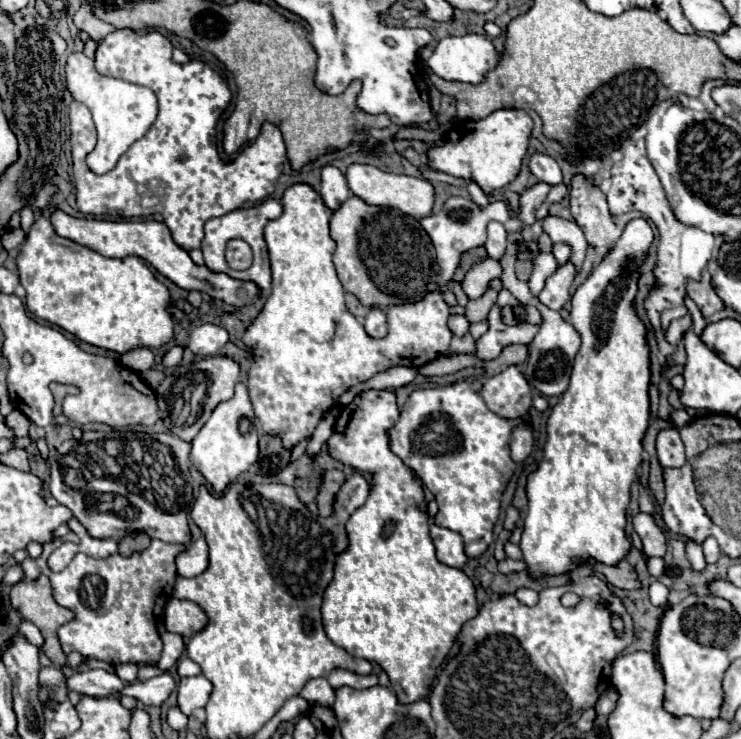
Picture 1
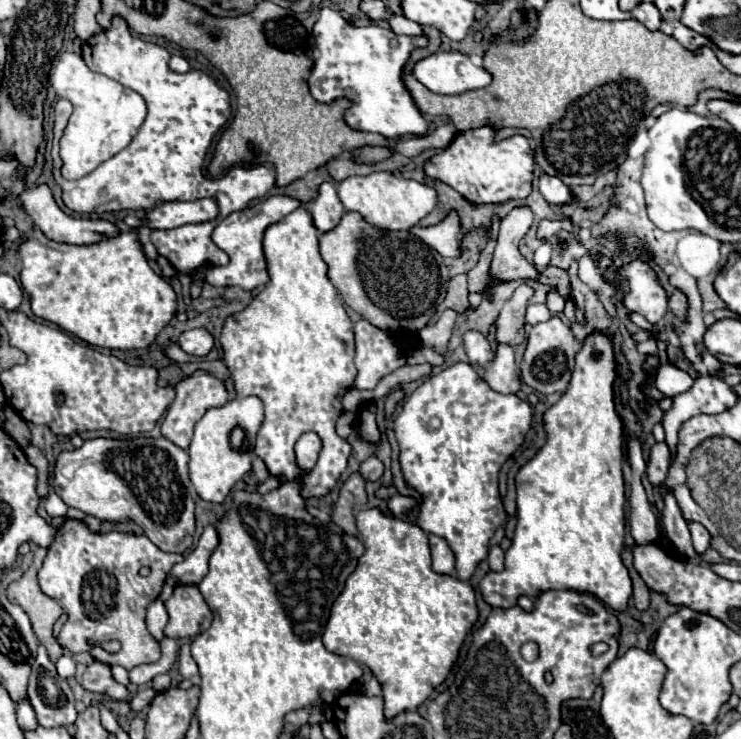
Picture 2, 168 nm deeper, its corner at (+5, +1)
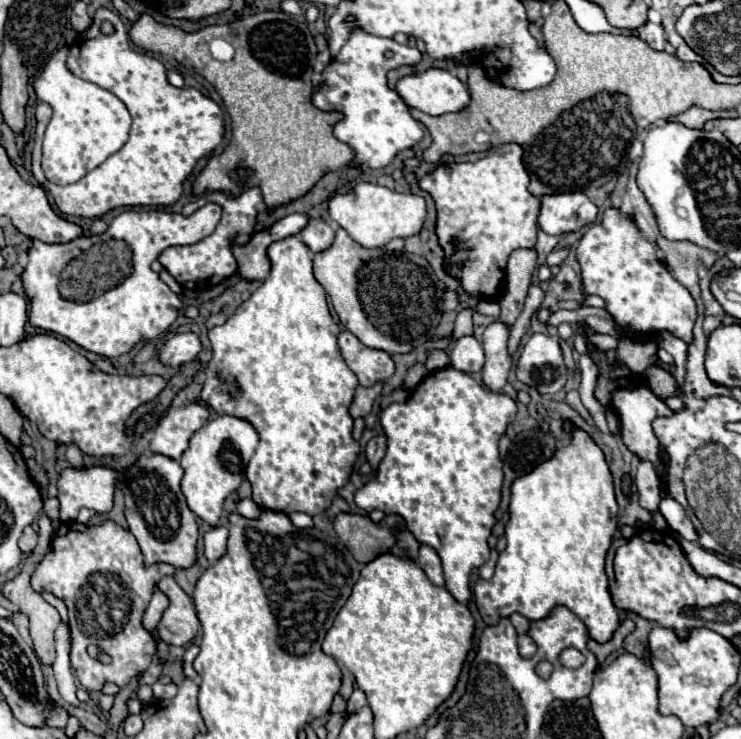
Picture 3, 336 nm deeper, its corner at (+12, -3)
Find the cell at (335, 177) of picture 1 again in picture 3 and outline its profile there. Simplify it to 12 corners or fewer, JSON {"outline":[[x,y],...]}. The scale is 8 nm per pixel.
{"outline":[[322,217],[310,219],[300,239],[312,253],[332,245],[334,229]]}

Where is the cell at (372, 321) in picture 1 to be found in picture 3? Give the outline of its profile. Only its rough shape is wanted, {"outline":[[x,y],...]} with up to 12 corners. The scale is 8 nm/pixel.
{"outline":[[350,331],[338,345],[362,387],[394,375],[392,355],[364,347]]}

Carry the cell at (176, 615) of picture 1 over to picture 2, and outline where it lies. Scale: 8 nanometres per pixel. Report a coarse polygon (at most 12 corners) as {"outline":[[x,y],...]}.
{"outline":[[177,585],[165,635],[193,639],[213,621],[195,585]]}

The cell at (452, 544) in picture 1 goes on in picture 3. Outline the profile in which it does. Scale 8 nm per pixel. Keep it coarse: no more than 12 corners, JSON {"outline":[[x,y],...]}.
{"outline":[[420,545],[418,565],[434,585],[444,585],[442,563],[430,545]]}

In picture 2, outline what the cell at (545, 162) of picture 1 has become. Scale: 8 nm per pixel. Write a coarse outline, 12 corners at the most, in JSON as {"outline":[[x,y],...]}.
{"outline":[[541,175],[539,191],[549,205],[565,207],[575,193],[559,177]]}

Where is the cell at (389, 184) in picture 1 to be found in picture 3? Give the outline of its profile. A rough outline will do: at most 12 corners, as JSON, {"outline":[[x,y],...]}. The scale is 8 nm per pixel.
{"outline":[[376,183],[330,199],[362,247],[422,229],[426,201]]}

